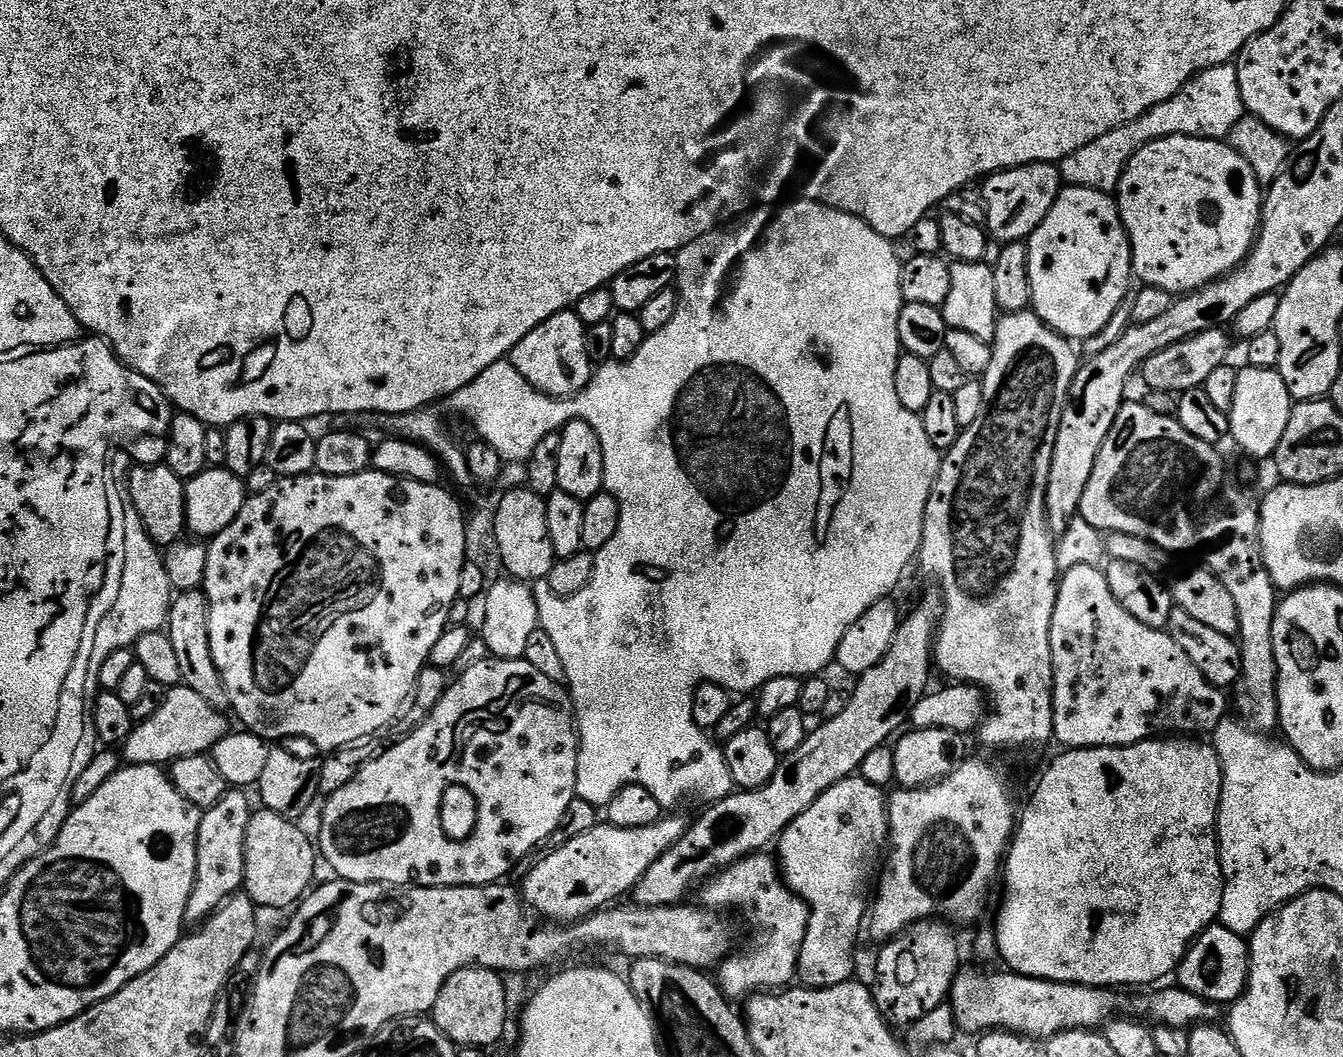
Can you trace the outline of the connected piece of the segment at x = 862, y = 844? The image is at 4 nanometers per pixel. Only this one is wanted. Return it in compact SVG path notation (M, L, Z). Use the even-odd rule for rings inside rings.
M858 774L835 783L824 791L809 810L803 811L781 833L777 841L776 858L782 879L789 889L807 902L806 936L799 952L797 979L803 987L829 988L840 985L855 975L856 944L862 922L866 920L876 871L888 840L887 797L883 789L866 782Z

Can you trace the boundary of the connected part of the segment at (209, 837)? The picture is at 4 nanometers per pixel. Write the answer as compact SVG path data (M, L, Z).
M228 790L201 815L196 843L196 881L186 902L185 925L203 924L216 909L243 889L246 826L250 826L254 811L248 795L244 790Z

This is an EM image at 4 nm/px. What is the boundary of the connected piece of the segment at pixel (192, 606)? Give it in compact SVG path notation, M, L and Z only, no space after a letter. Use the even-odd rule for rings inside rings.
M181 591L173 595L172 605L168 607L166 631L170 642L174 642L174 650L178 654L178 667L182 669L183 687L194 690L210 706L219 712L227 713L232 707L230 694L226 694L226 686L218 674L218 666L214 666L214 658L210 654L210 622L208 621L208 600L203 591Z

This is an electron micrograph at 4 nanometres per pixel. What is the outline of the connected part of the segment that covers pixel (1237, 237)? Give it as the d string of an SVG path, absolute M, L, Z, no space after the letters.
M1171 136L1150 142L1130 158L1126 170L1120 179L1118 189L1118 207L1120 217L1124 223L1124 229L1128 231L1128 241L1132 243L1132 271L1141 285L1150 288L1161 288L1173 294L1187 294L1196 291L1197 288L1211 284L1219 280L1221 276L1227 276L1233 272L1252 251L1252 245L1256 243L1256 234L1260 230L1260 210L1262 207L1262 186L1258 178L1254 178L1254 170L1250 170L1250 162L1238 154L1231 144L1223 140L1207 140L1197 136Z

